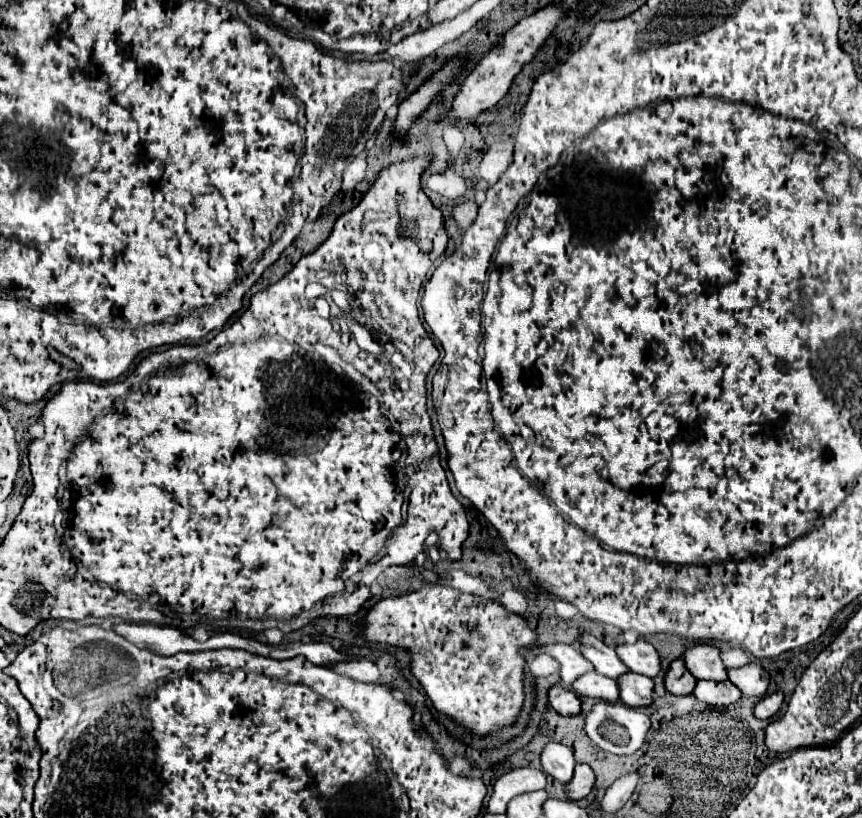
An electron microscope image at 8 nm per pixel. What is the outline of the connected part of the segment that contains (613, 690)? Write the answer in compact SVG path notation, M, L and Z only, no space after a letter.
M596 671L578 677L578 681L572 683L572 689L582 697L596 697L596 699L602 699L608 703L620 701L618 681L604 677L604 675L598 675Z

